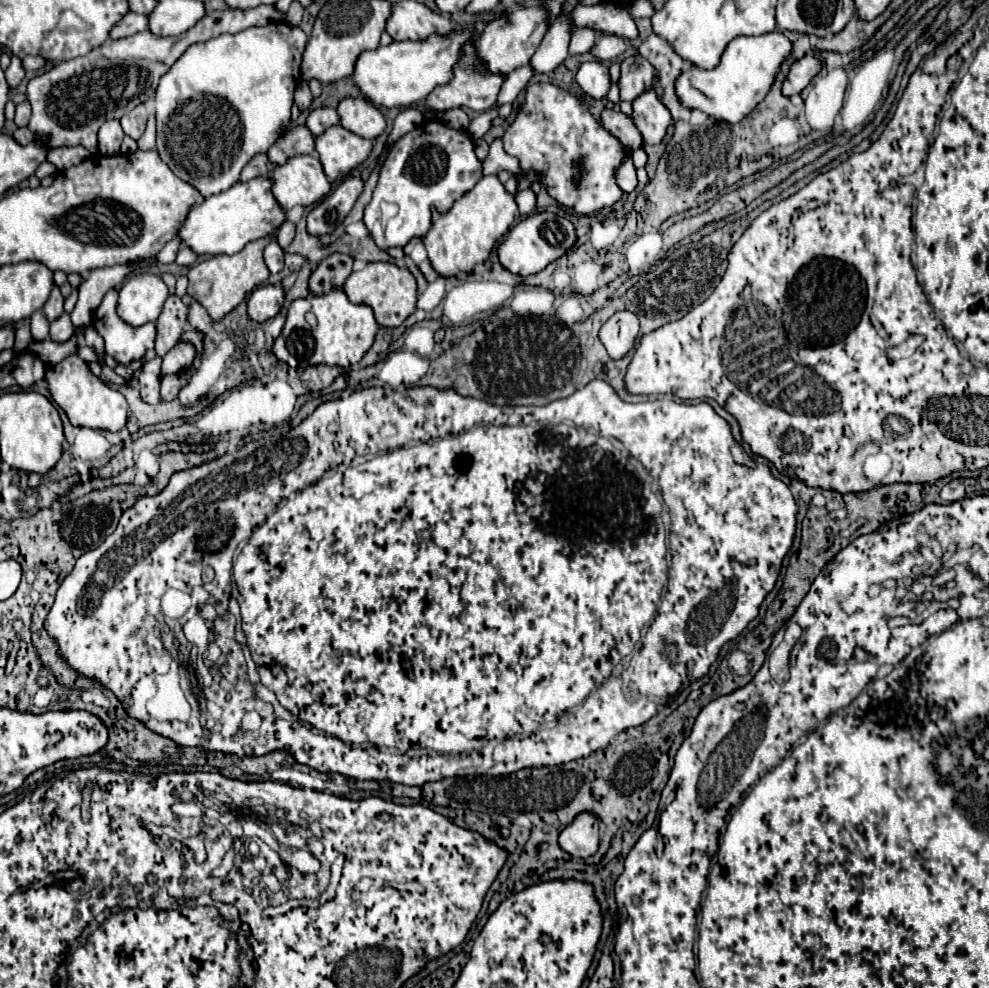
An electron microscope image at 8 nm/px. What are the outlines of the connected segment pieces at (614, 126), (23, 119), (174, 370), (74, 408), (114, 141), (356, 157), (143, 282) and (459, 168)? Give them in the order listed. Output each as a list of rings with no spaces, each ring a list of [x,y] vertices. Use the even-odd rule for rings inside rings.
[[[604,110],[602,112],[602,126],[618,138],[618,142],[624,146],[624,150],[628,154],[632,154],[634,150],[638,150],[642,146],[642,136],[638,132],[638,128],[634,126],[632,118],[626,116],[624,112],[616,112],[616,110]]]
[[[20,102],[16,104],[16,116],[14,116],[14,122],[16,126],[26,126],[30,120],[30,102]]]
[[[178,342],[162,360],[162,374],[188,374],[198,354],[192,342]]]
[[[78,354],[66,356],[62,362],[48,366],[44,380],[48,382],[52,400],[66,412],[72,426],[86,426],[86,428],[110,430],[110,432],[118,432],[124,428],[128,414],[126,398],[120,392],[108,388],[98,376],[94,376],[88,362],[82,360]]]
[[[106,120],[98,130],[98,150],[102,156],[116,156],[120,154],[124,132],[118,120]]]
[[[340,124],[330,126],[324,134],[316,136],[316,152],[322,162],[324,174],[330,180],[344,178],[352,168],[366,160],[370,150],[370,140],[344,130]]]
[[[134,272],[120,288],[118,316],[130,326],[142,326],[146,322],[158,320],[166,298],[168,286],[160,276],[150,272]]]
[[[426,120],[412,132],[404,134],[390,150],[378,184],[374,188],[372,200],[364,210],[364,224],[374,238],[378,248],[404,246],[412,238],[424,238],[432,214],[430,208],[436,206],[446,212],[454,200],[472,190],[476,180],[482,176],[482,162],[474,152],[474,142],[468,132],[454,130],[440,120]],[[380,202],[392,202],[398,206],[398,214],[382,226]]]

